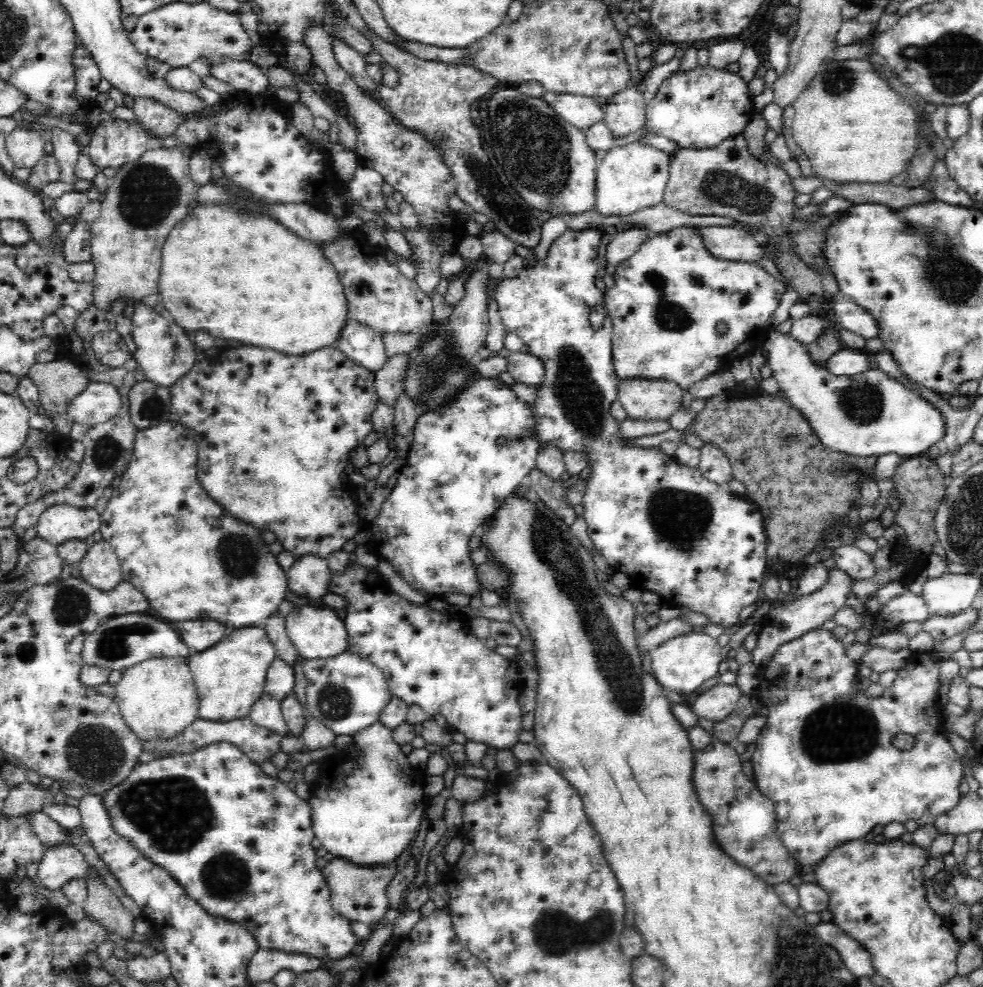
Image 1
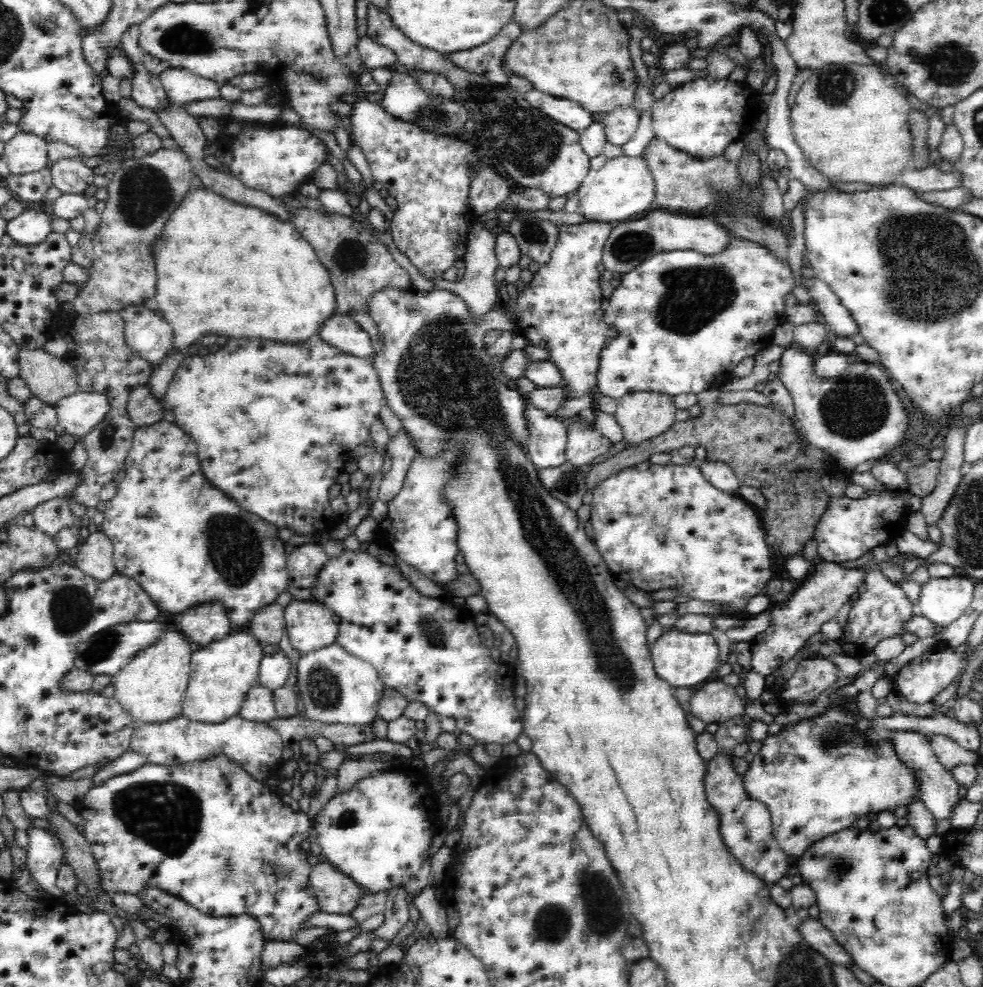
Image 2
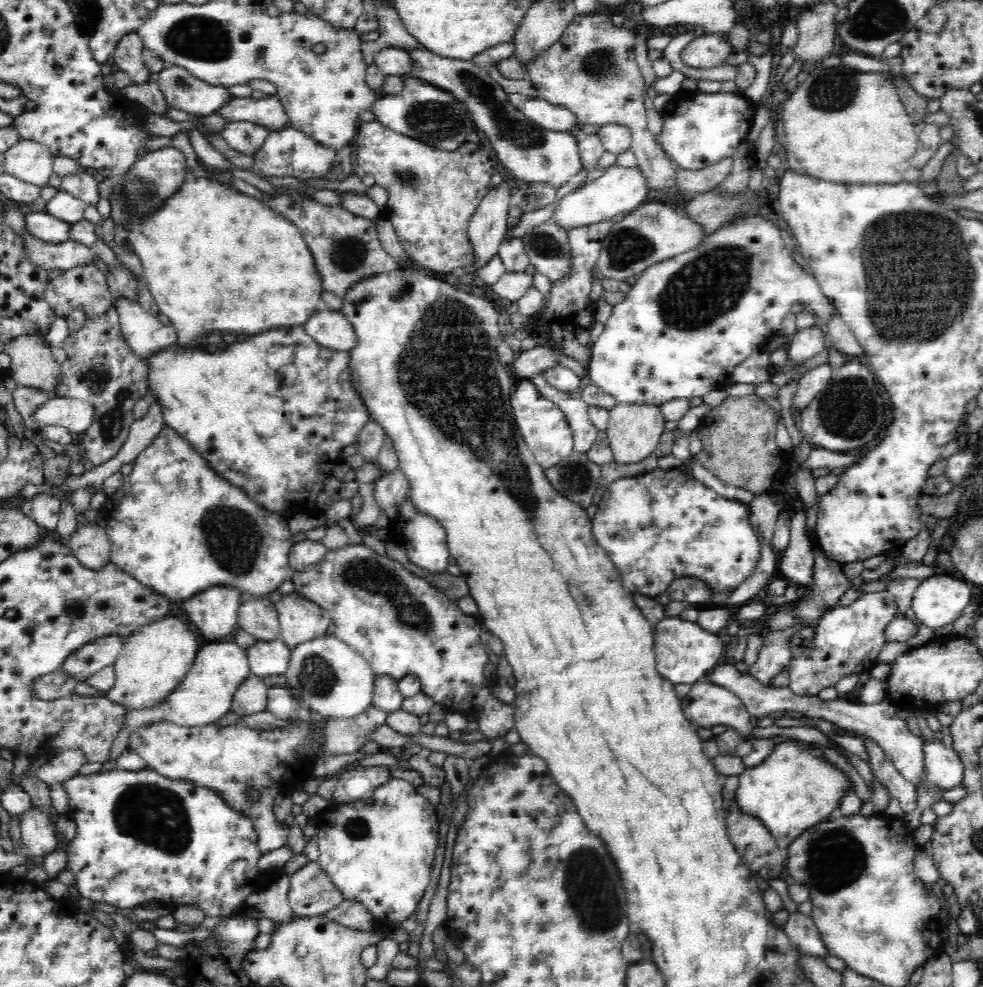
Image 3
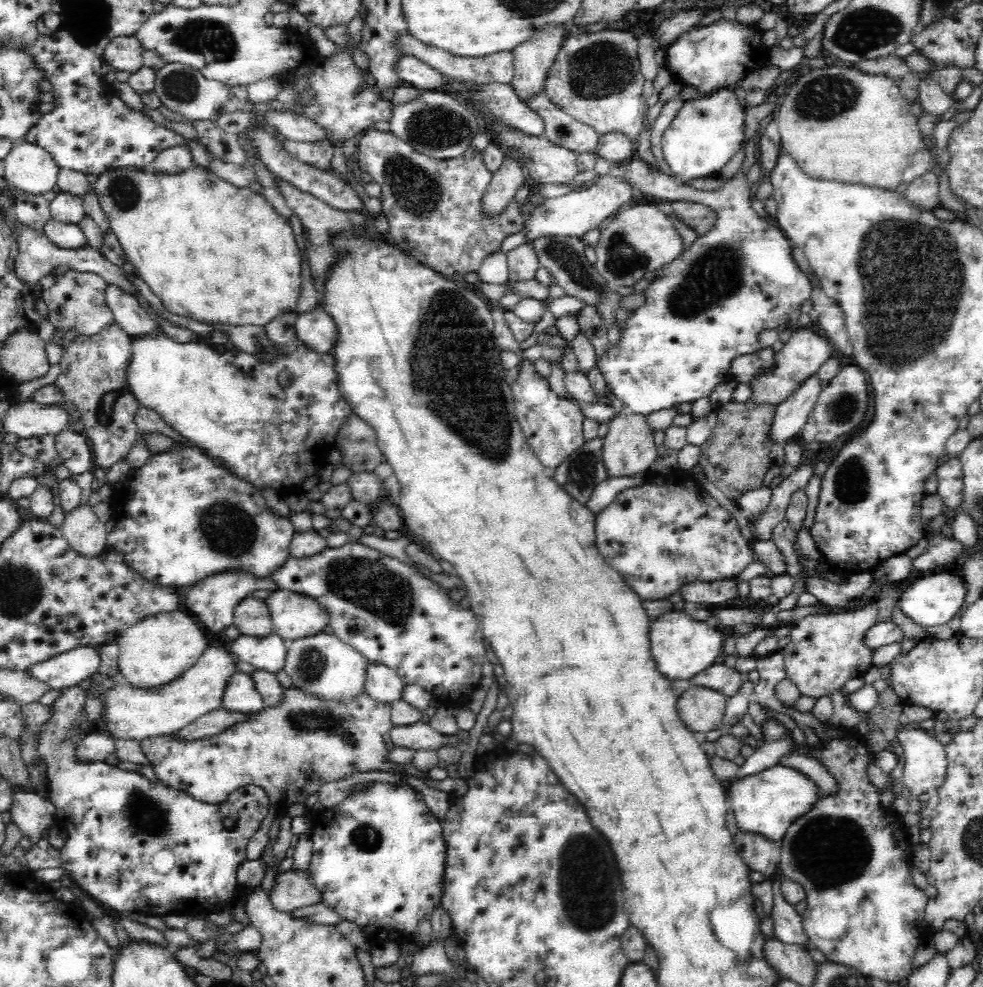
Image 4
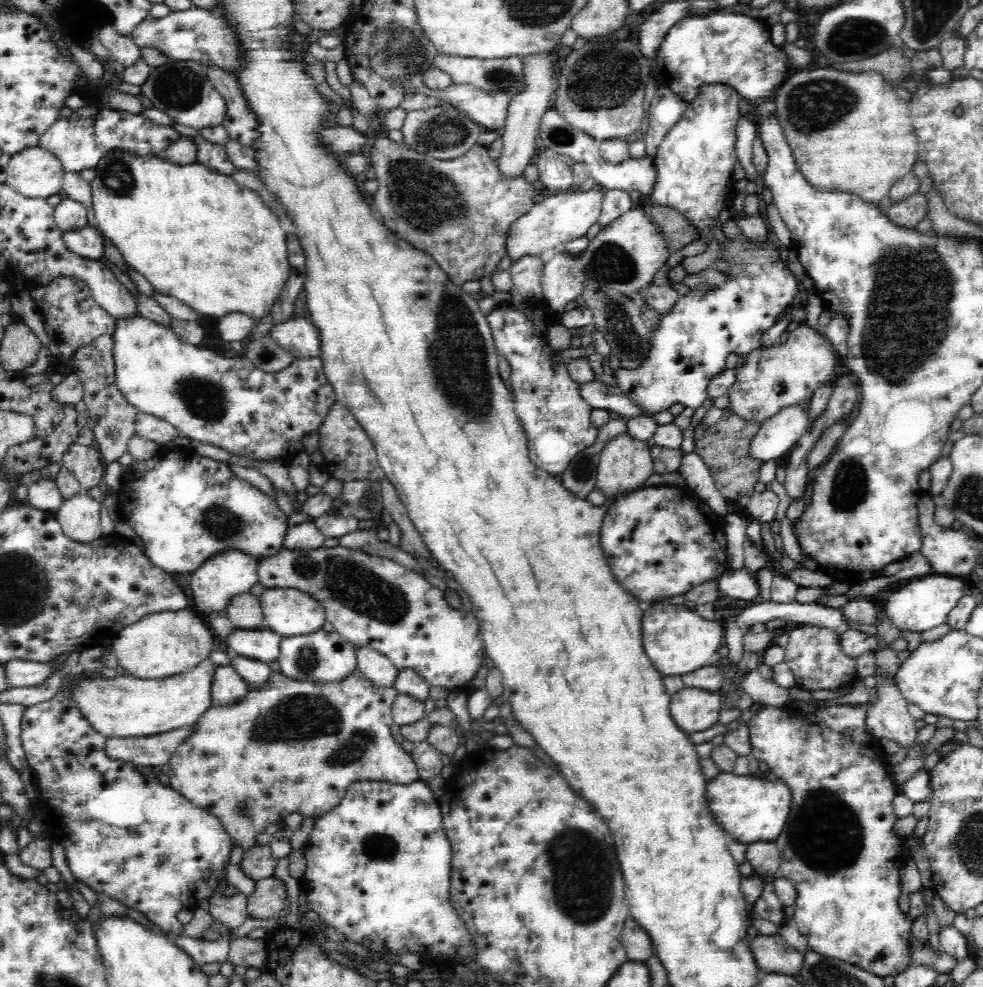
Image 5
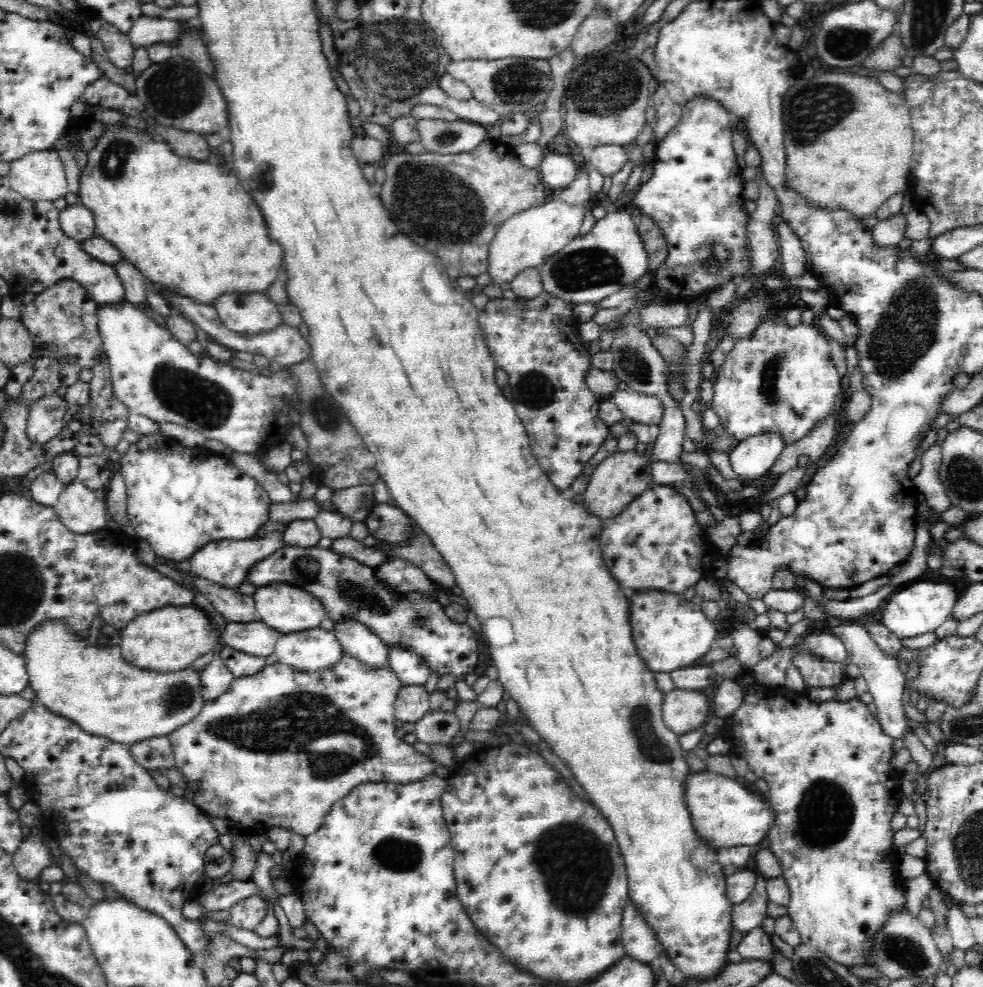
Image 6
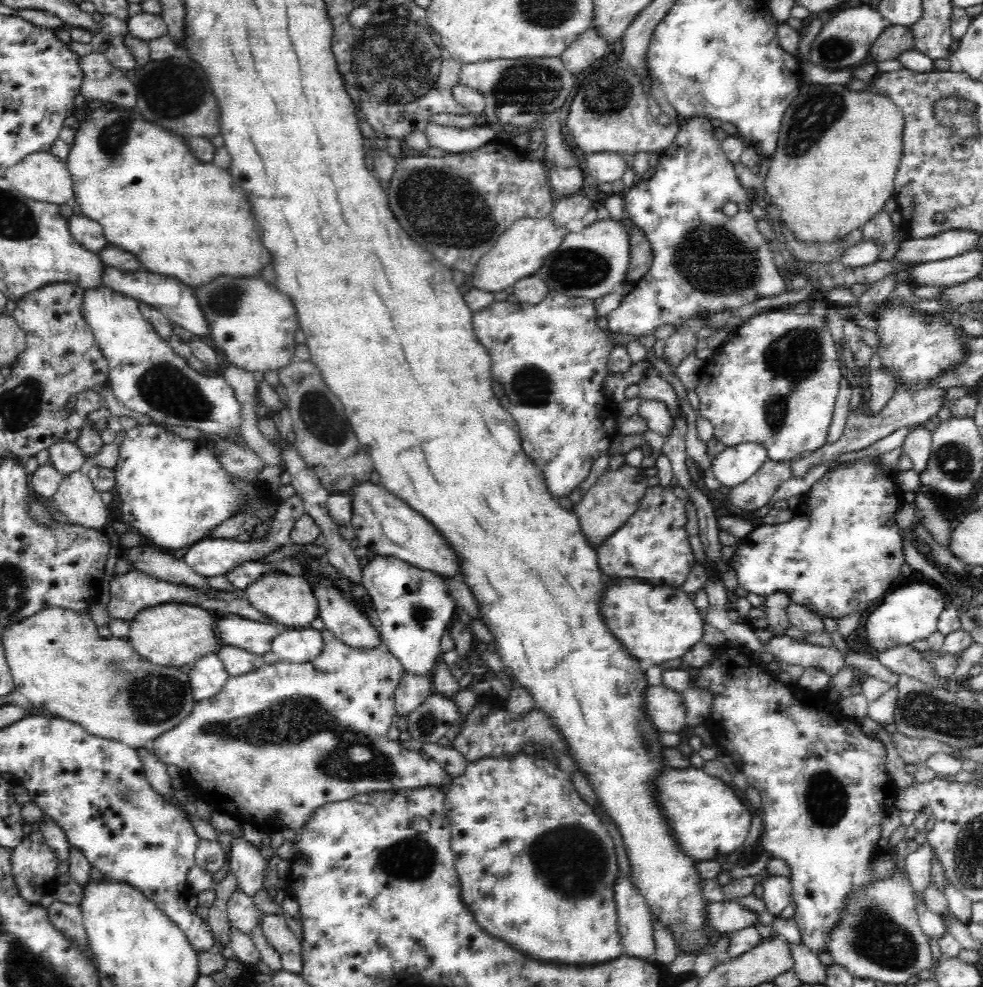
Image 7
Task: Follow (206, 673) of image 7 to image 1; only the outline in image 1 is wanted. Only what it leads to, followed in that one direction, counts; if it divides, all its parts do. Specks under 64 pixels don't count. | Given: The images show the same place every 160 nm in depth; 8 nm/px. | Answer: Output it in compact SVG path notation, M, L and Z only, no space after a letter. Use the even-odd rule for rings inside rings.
M265 691L261 698L254 702L248 716L254 724L281 736L289 730L281 711L281 702L272 699Z

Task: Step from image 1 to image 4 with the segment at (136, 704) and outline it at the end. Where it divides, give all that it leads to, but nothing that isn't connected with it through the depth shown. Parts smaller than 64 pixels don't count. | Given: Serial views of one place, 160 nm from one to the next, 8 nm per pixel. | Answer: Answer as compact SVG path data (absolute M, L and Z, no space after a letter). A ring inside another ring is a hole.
M184 612L158 613L130 626L116 640L120 655L119 671L125 682L136 689L158 689L186 673L206 652L206 630Z

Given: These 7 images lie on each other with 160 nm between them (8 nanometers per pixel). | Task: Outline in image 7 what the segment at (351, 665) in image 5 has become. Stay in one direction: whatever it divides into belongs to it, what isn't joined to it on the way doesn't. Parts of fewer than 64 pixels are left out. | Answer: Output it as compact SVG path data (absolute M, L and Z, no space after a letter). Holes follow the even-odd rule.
M308 626L302 630L281 630L274 638L271 651L281 662L301 664L318 658L324 646L321 632Z

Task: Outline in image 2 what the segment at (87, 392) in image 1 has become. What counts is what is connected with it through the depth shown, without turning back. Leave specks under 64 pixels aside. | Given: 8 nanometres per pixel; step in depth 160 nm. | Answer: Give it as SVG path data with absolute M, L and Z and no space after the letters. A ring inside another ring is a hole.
M76 392L54 404L57 425L75 438L91 432L108 412L108 399L100 393Z

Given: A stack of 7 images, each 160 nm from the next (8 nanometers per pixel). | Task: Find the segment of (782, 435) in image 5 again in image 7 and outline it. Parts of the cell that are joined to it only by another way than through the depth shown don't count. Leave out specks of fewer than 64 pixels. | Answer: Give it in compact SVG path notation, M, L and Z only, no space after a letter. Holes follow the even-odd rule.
M741 442L733 447L726 447L720 454L711 458L710 469L720 486L732 489L746 482L768 459L766 449L760 444Z

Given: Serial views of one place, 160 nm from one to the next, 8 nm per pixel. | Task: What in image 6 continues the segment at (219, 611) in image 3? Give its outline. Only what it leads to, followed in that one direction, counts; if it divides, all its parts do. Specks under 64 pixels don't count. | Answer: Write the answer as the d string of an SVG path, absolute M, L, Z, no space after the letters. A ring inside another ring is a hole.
M264 535L260 538L250 538L250 540L233 540L226 538L223 540L212 541L206 546L202 546L200 550L196 550L193 556L190 556L189 571L198 578L206 578L220 586L226 588L236 588L246 581L246 570L252 566L254 562L258 562L274 551L281 549L285 544L282 537L275 535Z

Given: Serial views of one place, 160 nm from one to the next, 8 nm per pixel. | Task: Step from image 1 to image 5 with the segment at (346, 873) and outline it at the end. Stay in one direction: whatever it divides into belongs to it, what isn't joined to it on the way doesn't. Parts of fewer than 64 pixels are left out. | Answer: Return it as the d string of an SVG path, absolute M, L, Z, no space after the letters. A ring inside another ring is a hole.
M274 876L254 881L252 894L246 895L246 919L268 920L278 916L286 900L286 885Z

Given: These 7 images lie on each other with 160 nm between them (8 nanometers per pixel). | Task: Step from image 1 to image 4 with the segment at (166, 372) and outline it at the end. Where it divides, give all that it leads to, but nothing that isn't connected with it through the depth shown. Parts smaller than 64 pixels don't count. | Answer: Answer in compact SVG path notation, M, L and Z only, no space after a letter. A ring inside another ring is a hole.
M118 286L105 289L105 303L112 311L115 323L120 325L130 337L142 337L158 331L156 321L144 311L138 298L125 294Z

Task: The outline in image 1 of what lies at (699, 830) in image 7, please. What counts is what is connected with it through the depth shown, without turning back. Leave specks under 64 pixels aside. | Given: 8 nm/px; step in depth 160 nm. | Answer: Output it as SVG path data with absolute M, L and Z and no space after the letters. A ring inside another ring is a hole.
M822 630L822 634L818 634L818 632L810 632L804 634L804 636L800 636L798 640L794 640L794 642L790 642L790 644L784 644L784 646L780 646L778 648L778 652L776 652L776 656L774 656L774 660L770 662L770 666L762 672L762 678L760 678L760 684L758 684L758 695L762 700L764 700L764 707L768 708L768 722L764 726L764 730L759 732L758 738L755 740L756 749L754 752L754 756L751 759L751 764L753 765L753 778L755 785L758 787L758 790L766 797L769 798L775 806L776 820L777 820L777 835L781 838L782 844L785 846L785 849L794 857L798 863L800 864L810 864L810 866L814 867L818 865L818 862L822 861L822 858L826 857L826 854L829 854L835 847L838 845L842 845L842 841L854 841L858 840L858 838L862 838L864 834L868 834L876 824L882 824L882 826L886 826L888 822L906 822L906 820L916 820L919 825L928 824L928 822L935 822L938 816L942 816L948 812L948 810L952 810L956 804L958 804L958 798L960 798L961 792L958 791L958 786L960 786L960 781L963 778L962 775L962 758L958 756L956 751L952 749L949 739L945 733L945 730L941 724L942 714L940 714L940 704L934 704L934 694L936 694L936 690L939 690L941 686L940 677L941 677L941 659L936 658L932 655L932 653L923 653L919 652L915 654L912 659L908 662L906 668L902 668L898 671L898 678L894 681L894 686L890 686L890 688L886 689L884 692L884 696L882 698L866 698L866 696L862 696L860 692L856 692L856 688L854 688L854 678L856 678L856 670L862 670L861 668L856 668L856 664L852 662L850 664L850 660L846 658L846 654L844 654L844 648L842 648L843 644L838 642L837 638L834 638L833 634L830 632L826 632L826 630ZM897 734L910 734L914 738L914 746L911 749L902 749L899 745L896 744L896 736Z

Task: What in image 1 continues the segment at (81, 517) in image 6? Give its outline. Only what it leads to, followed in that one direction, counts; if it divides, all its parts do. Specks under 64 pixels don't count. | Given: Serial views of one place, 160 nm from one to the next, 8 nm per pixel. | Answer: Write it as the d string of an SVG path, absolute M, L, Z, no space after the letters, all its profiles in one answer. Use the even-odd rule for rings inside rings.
M101 539L88 546L80 558L80 576L98 590L113 590L123 576L112 545Z

